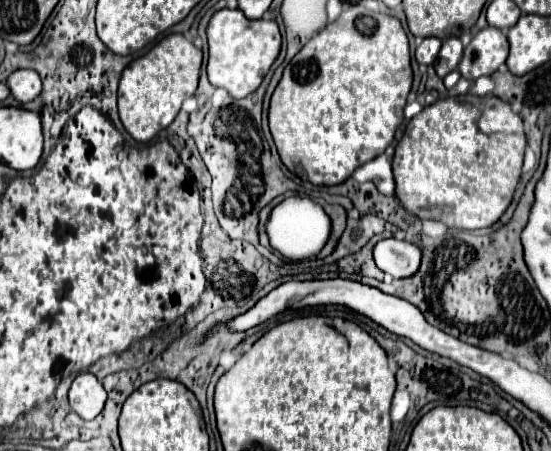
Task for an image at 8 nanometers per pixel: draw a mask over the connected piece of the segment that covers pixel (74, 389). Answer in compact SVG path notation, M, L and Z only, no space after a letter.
M80 373L70 387L70 407L82 419L94 419L106 401L106 391L102 383L92 373Z

